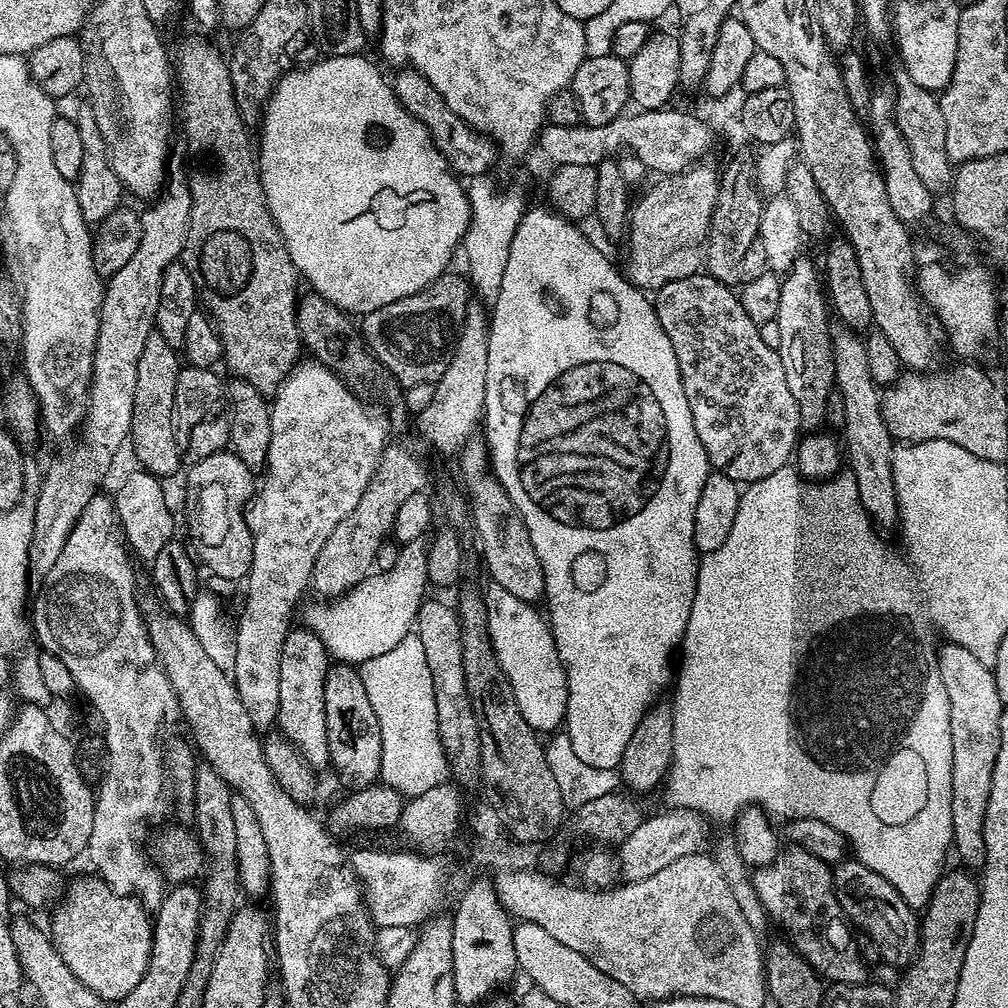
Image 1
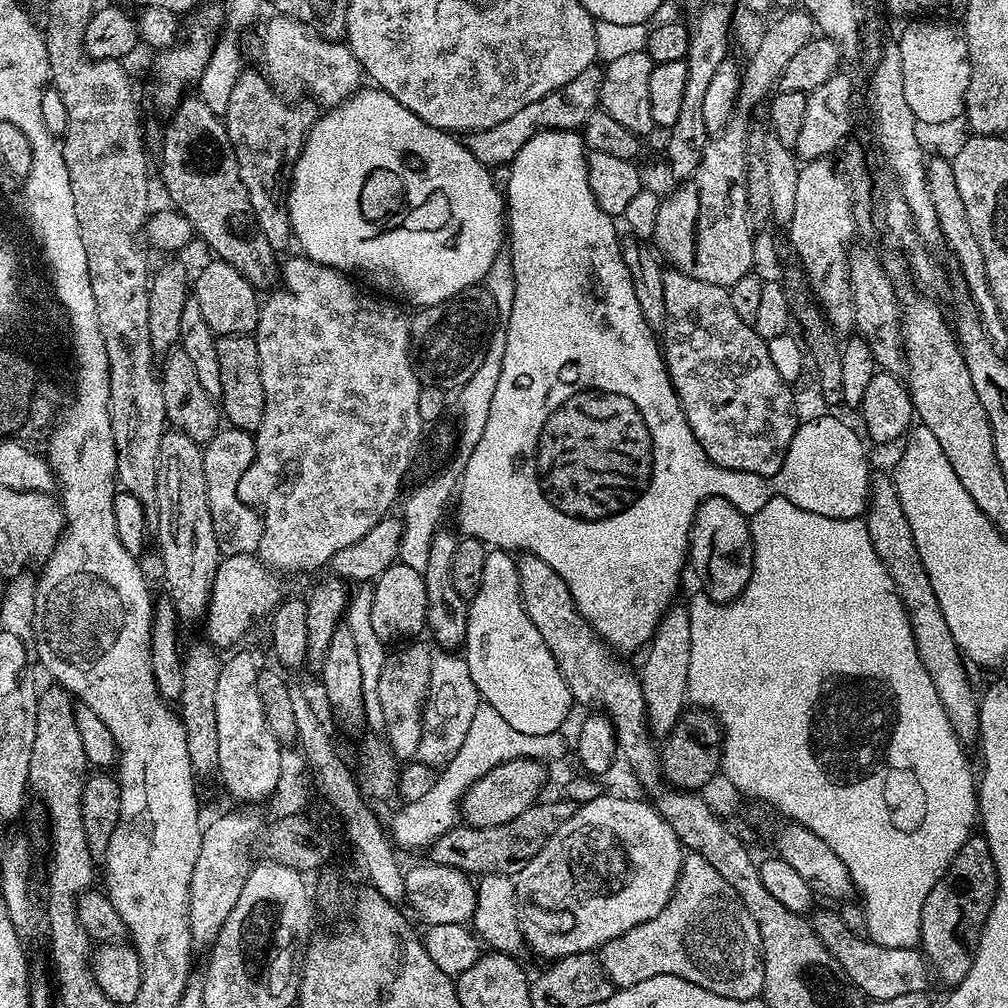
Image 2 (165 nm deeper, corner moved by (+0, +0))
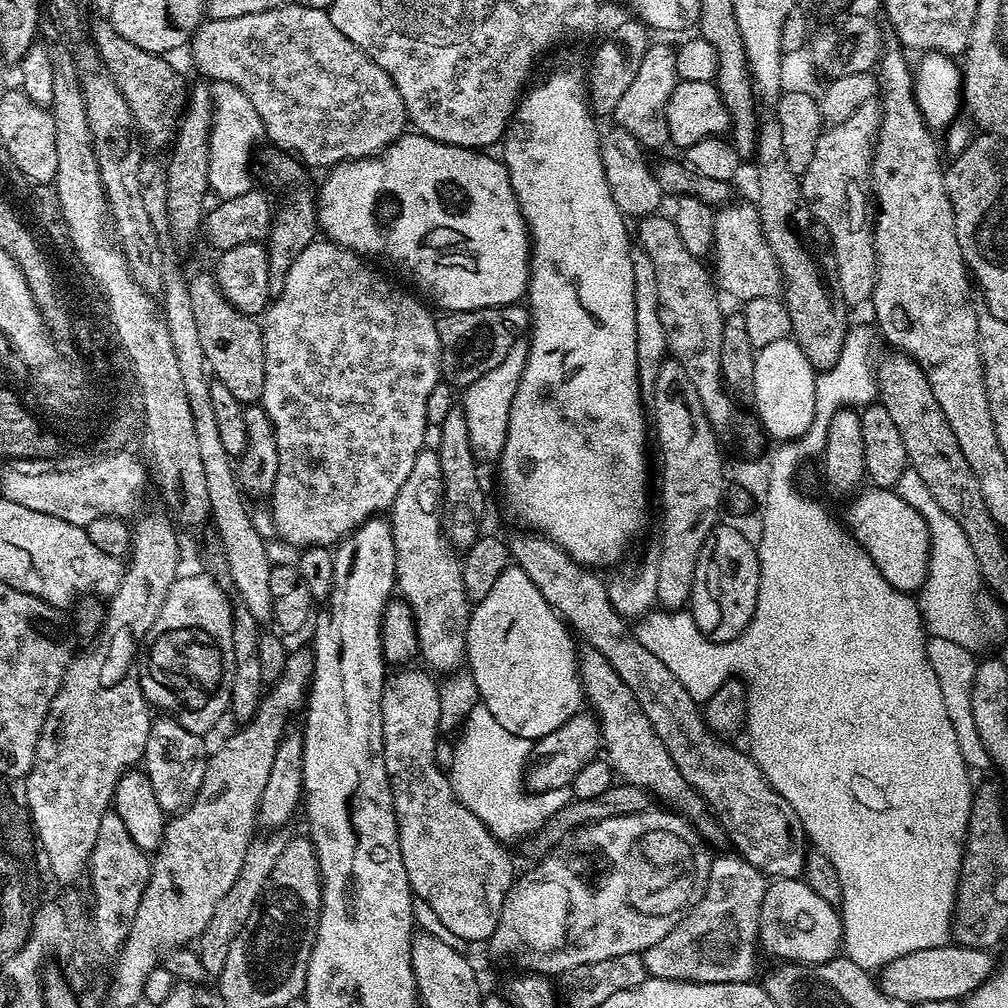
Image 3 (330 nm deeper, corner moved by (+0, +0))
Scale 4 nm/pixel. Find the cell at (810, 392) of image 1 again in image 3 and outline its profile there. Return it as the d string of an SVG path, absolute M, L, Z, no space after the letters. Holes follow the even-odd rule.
M869 102L858 106L846 122L838 122L825 127L818 138L818 146L814 146L814 158L810 166L806 166L802 177L804 185L804 202L813 217L820 219L822 227L828 231L832 239L830 255L836 261L838 286L844 296L844 303L867 305L872 299L874 282L876 281L876 251L874 238L870 231L870 177L872 174L872 149L876 142L876 131L880 125L880 110L875 103Z

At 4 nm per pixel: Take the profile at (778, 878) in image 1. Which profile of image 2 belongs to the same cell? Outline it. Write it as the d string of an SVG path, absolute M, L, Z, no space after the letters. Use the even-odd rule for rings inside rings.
M836 910L818 913L816 917L811 917L810 923L816 937L824 943L826 950L830 950L830 954L836 959L838 966L842 966L850 982L864 993L869 1001L902 998L902 994L914 994L927 989L930 969L927 960L916 948L878 946L873 940L856 938Z

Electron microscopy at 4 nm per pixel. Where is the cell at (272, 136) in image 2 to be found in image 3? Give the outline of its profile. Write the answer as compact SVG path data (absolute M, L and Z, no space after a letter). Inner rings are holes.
M269 147L269 152L259 153L258 168L264 171L268 179L267 187L284 188L284 201L279 201L272 217L272 229L266 241L268 261L270 262L270 297L282 294L286 274L290 274L290 266L294 266L294 258L306 250L318 236L318 208L314 203L314 188L308 185L309 169L301 164L289 152L282 152L279 148Z

